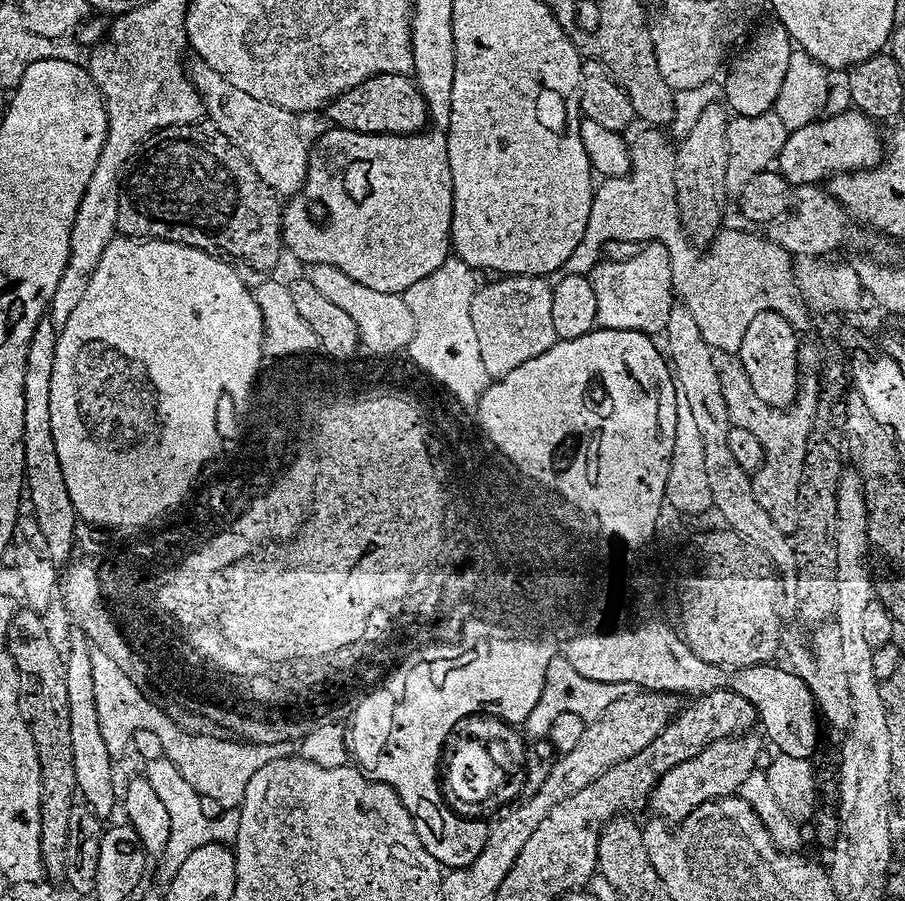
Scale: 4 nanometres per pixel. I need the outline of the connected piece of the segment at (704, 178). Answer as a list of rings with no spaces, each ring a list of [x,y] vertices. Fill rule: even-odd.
[[[723,103],[710,104],[699,115],[690,134],[686,134],[684,139],[675,145],[674,189],[677,190],[678,214],[684,224],[684,231],[700,246],[715,240],[716,233],[722,228],[720,219],[724,216],[724,192],[726,193],[728,183],[726,130],[729,119],[729,109]]]

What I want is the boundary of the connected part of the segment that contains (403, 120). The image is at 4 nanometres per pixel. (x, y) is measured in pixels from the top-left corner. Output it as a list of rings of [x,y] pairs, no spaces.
[[[403,72],[378,74],[335,96],[326,106],[328,124],[348,132],[382,132],[405,136],[421,131],[429,123],[428,107],[411,75]]]

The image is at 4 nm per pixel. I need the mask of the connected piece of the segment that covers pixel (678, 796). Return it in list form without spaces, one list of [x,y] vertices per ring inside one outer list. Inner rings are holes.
[[[737,734],[722,738],[706,746],[702,754],[694,754],[694,758],[678,762],[674,770],[666,770],[666,774],[662,774],[662,778],[652,789],[650,805],[656,811],[653,813],[665,821],[679,822],[707,800],[719,800],[721,796],[739,793],[746,776],[758,768],[756,759],[760,756],[761,737],[748,735]]]

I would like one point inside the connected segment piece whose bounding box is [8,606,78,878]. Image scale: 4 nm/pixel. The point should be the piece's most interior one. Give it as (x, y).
(39, 665)

